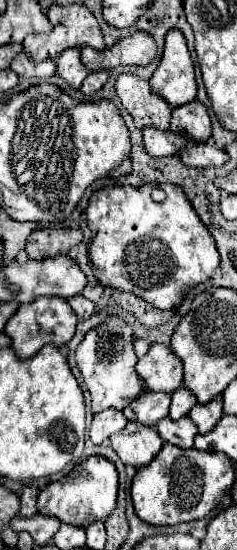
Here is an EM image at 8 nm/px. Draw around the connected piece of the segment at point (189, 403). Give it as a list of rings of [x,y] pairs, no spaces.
[[[180,387],[180,391],[174,391],[172,395],[172,405],[170,405],[170,417],[176,421],[176,419],[182,419],[190,413],[190,409],[196,405],[196,397],[186,389],[186,387]]]

